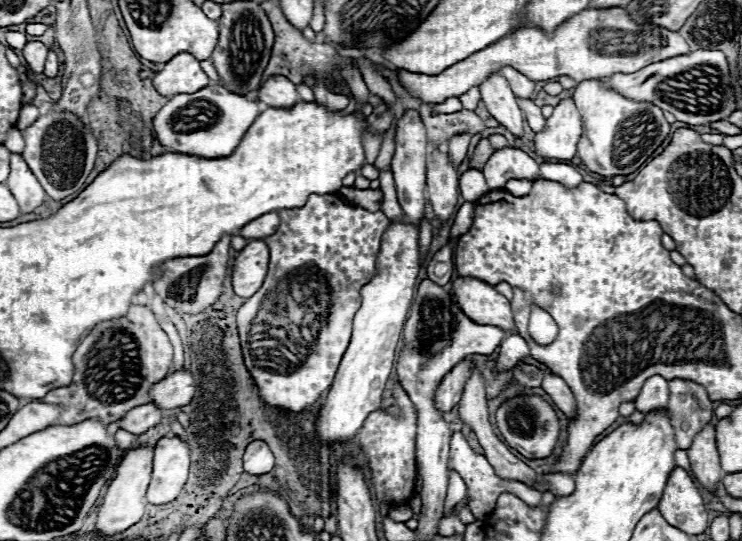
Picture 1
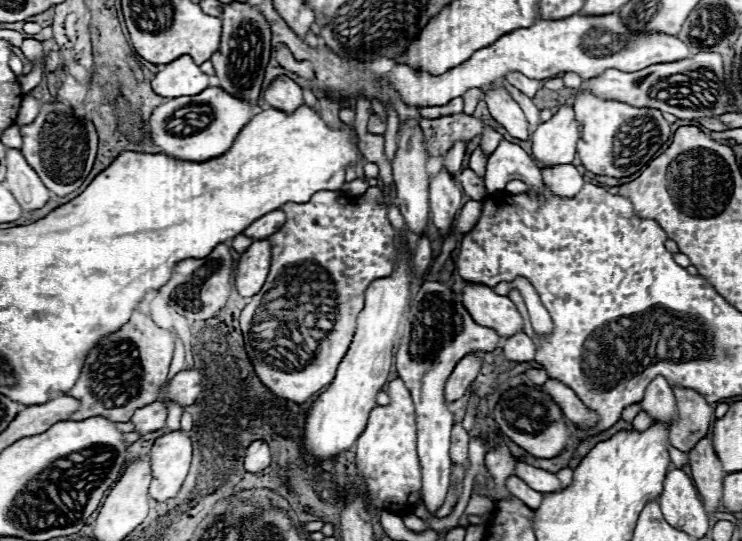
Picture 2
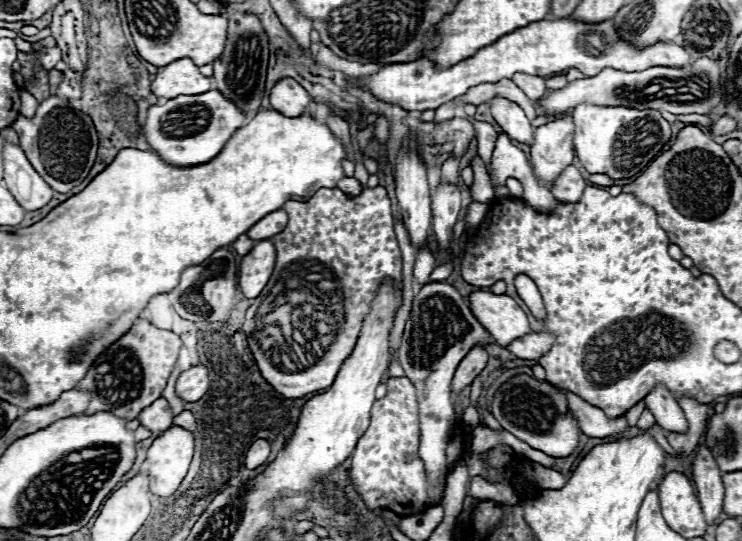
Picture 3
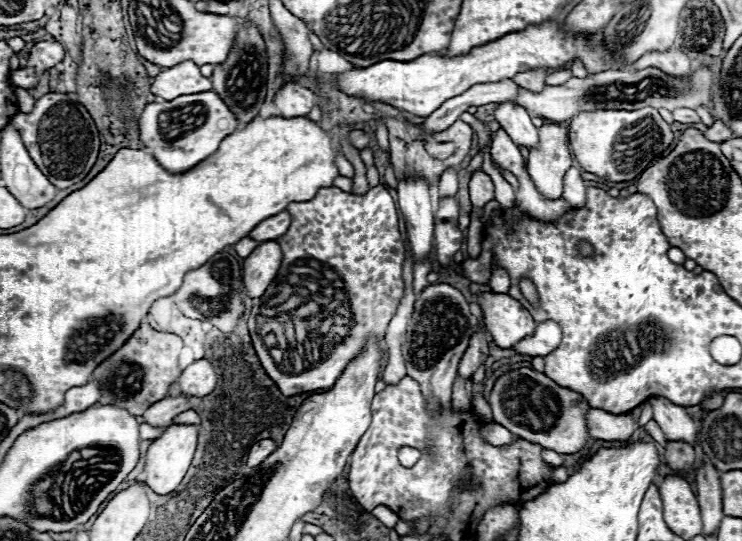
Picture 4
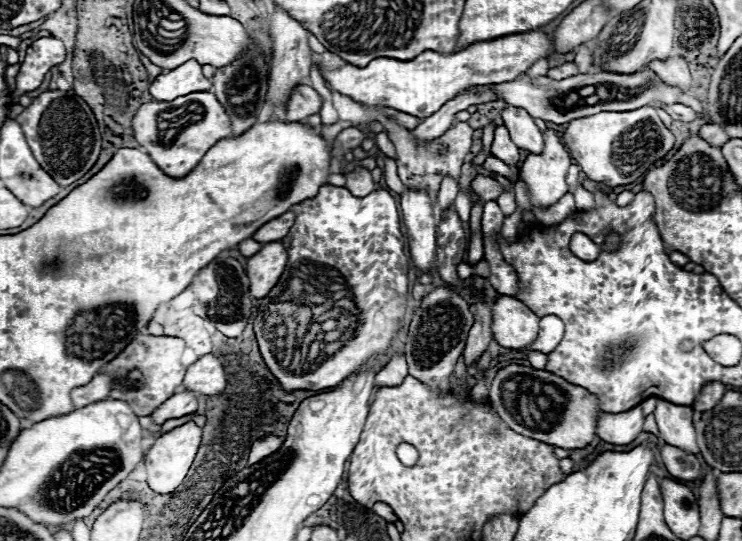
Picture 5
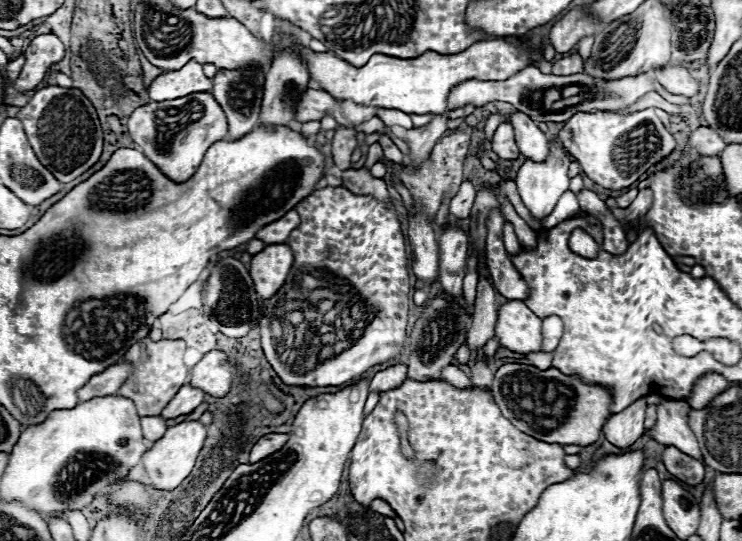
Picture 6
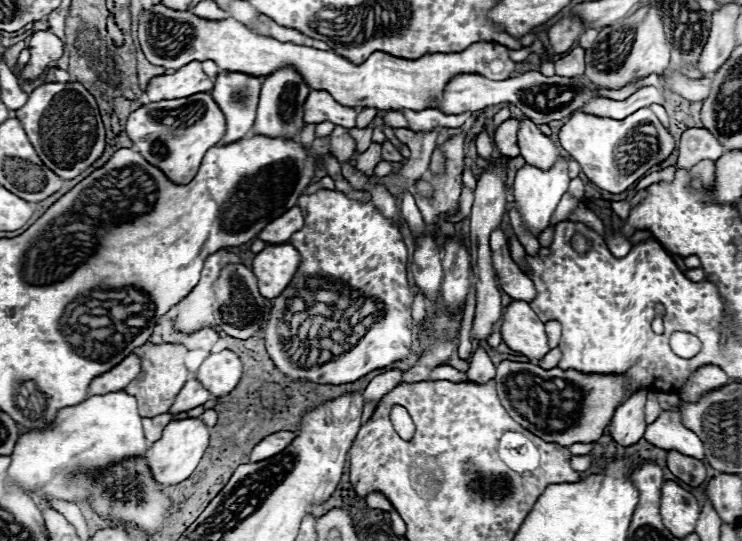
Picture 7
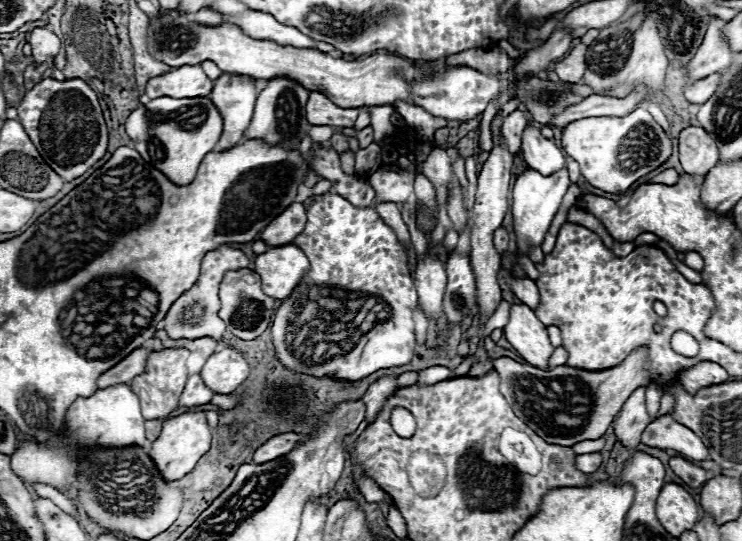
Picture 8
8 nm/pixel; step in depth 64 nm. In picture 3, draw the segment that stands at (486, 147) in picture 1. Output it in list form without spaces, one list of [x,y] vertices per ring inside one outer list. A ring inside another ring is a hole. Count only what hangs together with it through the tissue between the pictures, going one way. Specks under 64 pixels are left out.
[[[474,156],[472,158],[472,168],[474,168],[474,182],[472,182],[472,200],[474,202],[484,202],[484,204],[490,204],[494,200],[494,188],[490,184],[490,176],[484,168],[484,162]]]

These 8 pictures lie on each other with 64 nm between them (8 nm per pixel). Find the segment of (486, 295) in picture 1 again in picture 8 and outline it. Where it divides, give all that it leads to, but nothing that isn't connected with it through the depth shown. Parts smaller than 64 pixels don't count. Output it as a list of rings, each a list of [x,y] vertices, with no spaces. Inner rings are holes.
[[[514,304],[510,308],[510,320],[504,326],[504,336],[530,366],[548,370],[554,346],[550,344],[546,326],[536,318],[534,310],[526,304]]]

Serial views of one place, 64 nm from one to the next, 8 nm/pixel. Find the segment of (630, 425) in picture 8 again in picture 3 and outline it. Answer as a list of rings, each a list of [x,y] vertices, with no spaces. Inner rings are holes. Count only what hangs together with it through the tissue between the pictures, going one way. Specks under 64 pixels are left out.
[[[562,390],[562,392],[568,396],[570,412],[578,420],[578,424],[580,424],[580,428],[586,436],[590,436],[590,438],[608,438],[608,436],[622,436],[626,432],[628,422],[626,422],[624,416],[610,420],[600,408],[586,404],[580,396],[576,396],[568,390]]]

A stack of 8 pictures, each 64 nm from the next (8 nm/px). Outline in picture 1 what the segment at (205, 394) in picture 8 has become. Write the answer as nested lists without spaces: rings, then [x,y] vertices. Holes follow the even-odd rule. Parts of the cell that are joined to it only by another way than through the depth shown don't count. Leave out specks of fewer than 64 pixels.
[[[144,404],[144,406],[136,406],[134,410],[130,410],[126,414],[124,420],[120,420],[118,424],[132,432],[132,434],[144,434],[146,430],[158,426],[162,420],[162,410],[158,406],[152,406],[152,404]]]

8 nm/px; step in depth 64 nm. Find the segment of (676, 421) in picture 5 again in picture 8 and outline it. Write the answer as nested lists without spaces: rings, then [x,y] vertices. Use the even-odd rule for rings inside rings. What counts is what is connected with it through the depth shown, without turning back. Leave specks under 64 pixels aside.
[[[660,416],[644,430],[642,442],[660,450],[676,450],[692,460],[708,460],[710,452],[704,442],[686,426],[672,420],[672,416]]]

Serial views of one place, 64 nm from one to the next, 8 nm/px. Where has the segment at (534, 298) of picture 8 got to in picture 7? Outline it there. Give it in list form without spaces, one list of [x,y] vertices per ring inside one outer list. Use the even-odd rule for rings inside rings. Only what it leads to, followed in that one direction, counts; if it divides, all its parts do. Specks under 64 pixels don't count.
[[[500,226],[490,236],[492,246],[492,258],[494,268],[499,281],[499,287],[512,296],[514,300],[532,302],[536,298],[536,290],[530,278],[522,272],[519,266],[512,260],[508,247],[508,237]]]

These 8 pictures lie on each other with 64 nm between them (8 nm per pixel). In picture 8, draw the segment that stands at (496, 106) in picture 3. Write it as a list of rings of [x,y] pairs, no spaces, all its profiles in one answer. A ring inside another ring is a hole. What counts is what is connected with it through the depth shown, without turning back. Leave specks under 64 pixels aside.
[[[526,126],[522,136],[522,156],[528,164],[528,168],[552,176],[556,170],[562,170],[566,166],[566,158],[562,150],[552,142],[546,140],[538,128]]]

